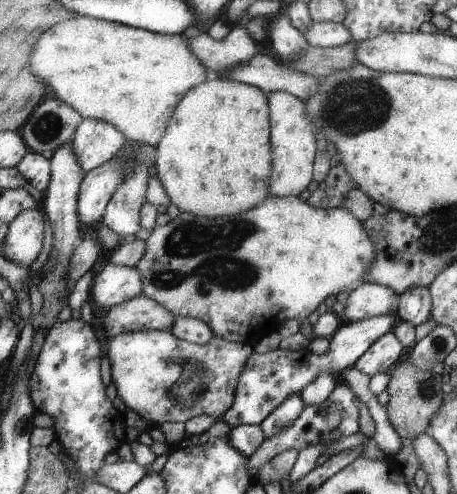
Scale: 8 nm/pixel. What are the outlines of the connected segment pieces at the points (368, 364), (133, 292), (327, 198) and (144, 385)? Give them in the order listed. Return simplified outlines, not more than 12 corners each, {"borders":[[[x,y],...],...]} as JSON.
{"borders":[[[388,330],[355,362],[368,376],[402,360],[402,344]],[[108,263],[95,272],[90,303],[104,310],[139,297],[143,275]],[[347,167],[330,168],[311,189],[307,203],[322,209],[341,207],[358,189]],[[112,338],[111,382],[155,426],[235,404],[253,346]]]}

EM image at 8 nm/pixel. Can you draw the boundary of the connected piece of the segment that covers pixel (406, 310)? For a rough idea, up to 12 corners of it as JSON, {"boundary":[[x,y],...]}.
{"boundary":[[414,286],[399,295],[397,315],[412,326],[431,317],[431,292]]}

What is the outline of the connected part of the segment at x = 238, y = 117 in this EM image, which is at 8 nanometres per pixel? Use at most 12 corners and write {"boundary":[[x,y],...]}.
{"boundary":[[186,94],[156,148],[171,203],[234,216],[269,195],[268,95]]}

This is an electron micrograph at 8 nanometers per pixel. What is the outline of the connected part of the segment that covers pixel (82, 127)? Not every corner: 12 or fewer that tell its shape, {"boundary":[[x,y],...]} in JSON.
{"boundary":[[83,118],[72,136],[84,173],[128,141],[114,124]]}

